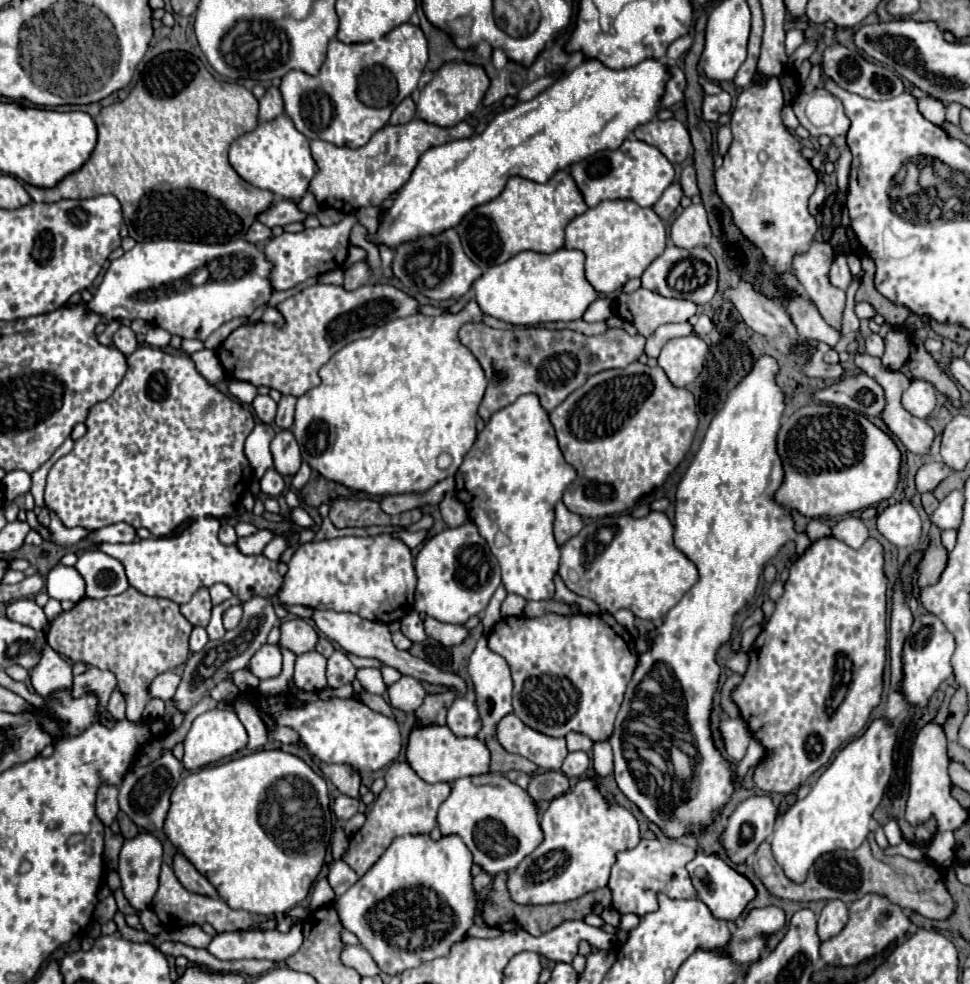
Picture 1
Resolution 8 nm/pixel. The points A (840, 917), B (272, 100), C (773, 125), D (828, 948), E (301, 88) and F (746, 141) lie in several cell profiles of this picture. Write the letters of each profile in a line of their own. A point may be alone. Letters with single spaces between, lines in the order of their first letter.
A
B
C F
D
E

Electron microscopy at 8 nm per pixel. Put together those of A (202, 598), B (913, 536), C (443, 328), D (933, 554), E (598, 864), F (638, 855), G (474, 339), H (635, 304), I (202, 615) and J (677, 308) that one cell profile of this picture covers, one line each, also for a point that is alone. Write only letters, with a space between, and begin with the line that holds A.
A I
B
C
D
E
F
G
H J

